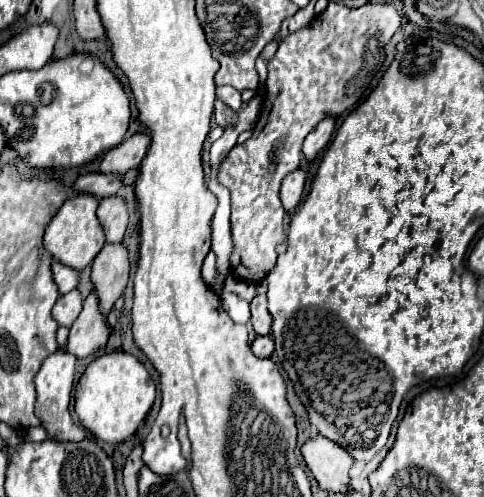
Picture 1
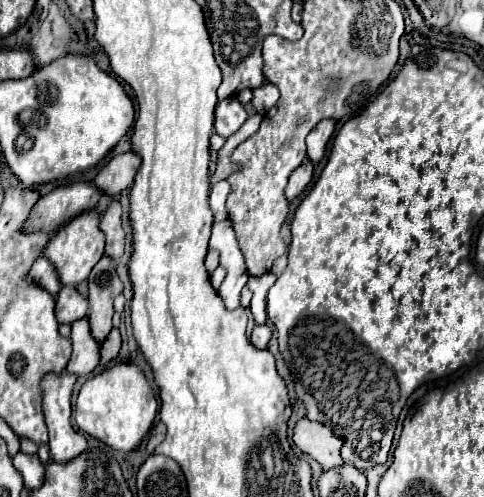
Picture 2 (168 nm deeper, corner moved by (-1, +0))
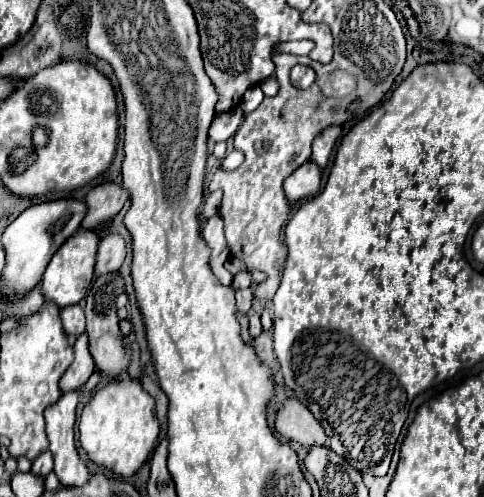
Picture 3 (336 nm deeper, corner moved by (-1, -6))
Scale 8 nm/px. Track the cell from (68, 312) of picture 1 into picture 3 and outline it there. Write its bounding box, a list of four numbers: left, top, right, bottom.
[60,305,84,335]

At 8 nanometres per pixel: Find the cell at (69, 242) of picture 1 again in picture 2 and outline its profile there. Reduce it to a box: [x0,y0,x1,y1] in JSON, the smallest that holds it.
[44,211,104,287]

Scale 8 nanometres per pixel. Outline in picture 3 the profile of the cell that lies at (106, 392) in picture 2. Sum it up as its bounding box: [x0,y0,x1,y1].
[78,377,160,477]

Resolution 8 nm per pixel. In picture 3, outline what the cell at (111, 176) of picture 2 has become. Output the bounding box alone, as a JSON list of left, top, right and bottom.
[82,183,128,229]

